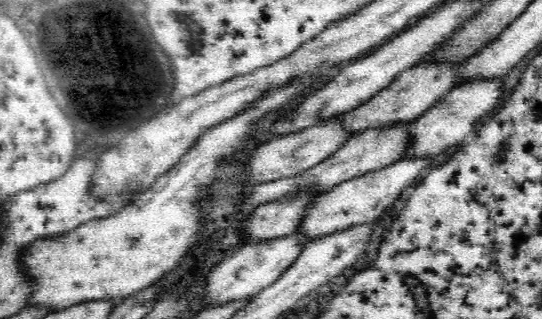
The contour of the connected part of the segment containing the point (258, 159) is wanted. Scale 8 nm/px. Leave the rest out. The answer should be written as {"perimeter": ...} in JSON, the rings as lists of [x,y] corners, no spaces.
{"perimeter":[[[336,114],[320,124],[309,129],[287,136],[275,136],[271,140],[262,143],[249,158],[247,162],[246,182],[248,184],[259,184],[267,181],[274,181],[280,178],[296,175],[303,170],[309,170],[327,160],[333,151],[336,151],[353,134],[345,129],[341,123],[342,114]]]}

